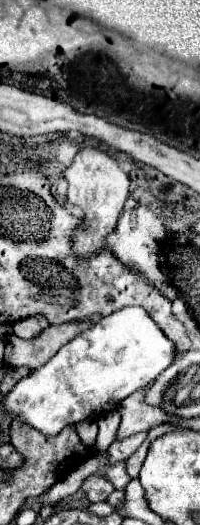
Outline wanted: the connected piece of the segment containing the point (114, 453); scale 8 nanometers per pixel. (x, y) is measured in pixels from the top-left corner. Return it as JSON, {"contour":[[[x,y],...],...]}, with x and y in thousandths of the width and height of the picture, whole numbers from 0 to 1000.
{"contour":[[[705,821],[685,825],[685,829],[665,829],[665,832],[625,836],[625,840],[565,840],[565,844],[545,848],[545,855],[535,855],[535,882],[545,882],[545,886],[575,886],[575,882],[595,882],[595,878],[645,874],[655,863],[725,840],[735,827],[740,823]]]}

